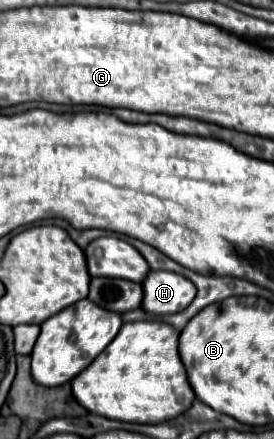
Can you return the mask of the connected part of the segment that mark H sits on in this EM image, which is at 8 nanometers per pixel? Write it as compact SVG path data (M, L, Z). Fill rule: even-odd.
M149 272L141 282L143 304L141 308L149 314L177 314L185 310L195 298L195 286L191 280L175 272Z

